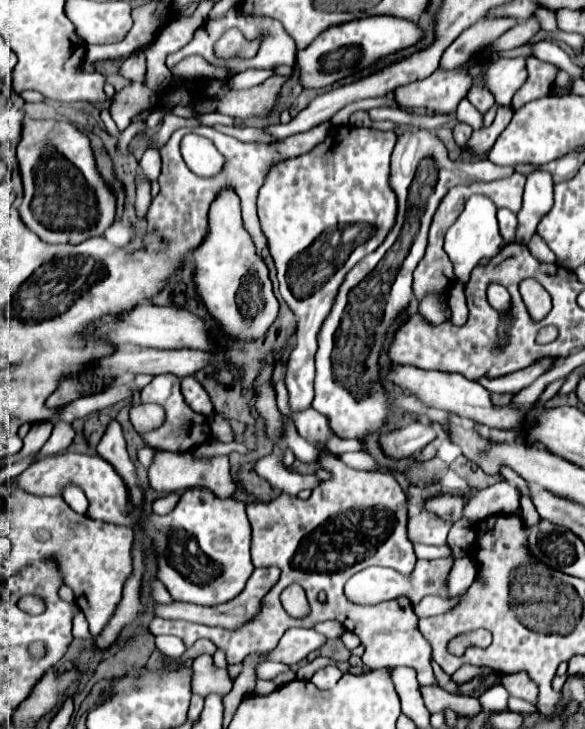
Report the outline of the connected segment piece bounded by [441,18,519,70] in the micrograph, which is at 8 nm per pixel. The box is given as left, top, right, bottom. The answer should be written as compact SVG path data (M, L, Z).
M499 18L499 20L481 20L465 30L463 36L457 36L457 40L443 52L441 68L449 70L455 66L465 64L471 56L493 44L503 32L519 24L517 18Z

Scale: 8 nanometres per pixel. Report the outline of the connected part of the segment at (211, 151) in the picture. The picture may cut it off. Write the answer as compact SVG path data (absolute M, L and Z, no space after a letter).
M193 133L183 138L181 154L187 167L193 173L203 177L219 173L225 164L225 158L210 140Z

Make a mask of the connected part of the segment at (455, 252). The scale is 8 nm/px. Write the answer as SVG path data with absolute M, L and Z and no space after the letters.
M471 196L465 204L463 214L457 218L457 222L447 230L445 236L445 252L449 254L453 268L455 268L455 276L461 282L469 280L471 270L483 260L491 260L493 254L497 254L497 250L501 250L501 246L505 246L499 228L497 228L497 218L495 218L497 208L493 206L491 200L485 200L481 196Z

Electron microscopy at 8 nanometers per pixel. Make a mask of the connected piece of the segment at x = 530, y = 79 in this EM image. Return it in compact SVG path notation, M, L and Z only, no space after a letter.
M529 56L527 58L527 72L529 74L527 74L525 84L517 90L517 94L513 96L513 102L511 102L511 106L515 110L531 100L537 100L537 98L543 98L549 94L555 74L557 74L557 66L541 62L535 56Z

